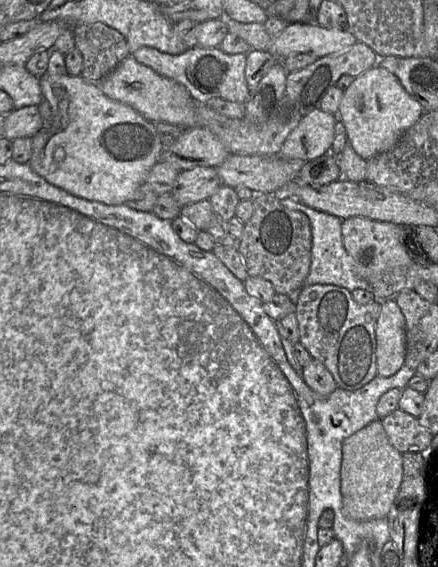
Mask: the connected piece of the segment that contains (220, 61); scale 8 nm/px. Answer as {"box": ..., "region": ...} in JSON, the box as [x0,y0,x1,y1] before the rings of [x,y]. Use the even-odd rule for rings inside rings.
{"box":[131,46,250,104],"region":[[[195,46],[180,55],[170,55],[155,48],[141,47],[131,54],[137,62],[163,77],[184,85],[193,99],[206,104],[212,98],[245,104],[250,96],[245,77],[246,54],[227,54],[219,47]]]}

